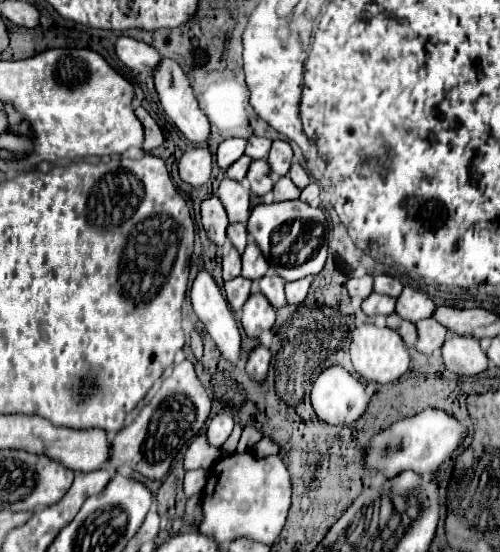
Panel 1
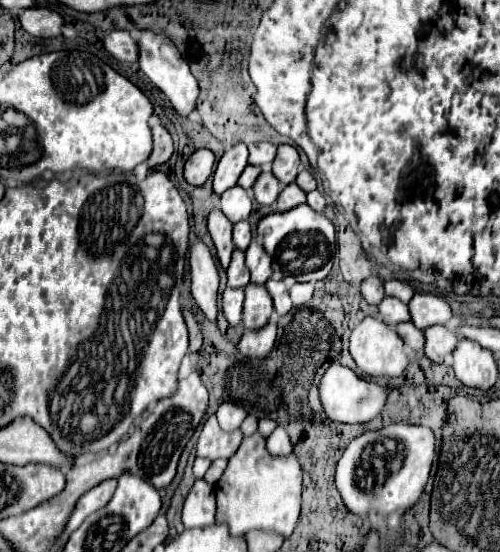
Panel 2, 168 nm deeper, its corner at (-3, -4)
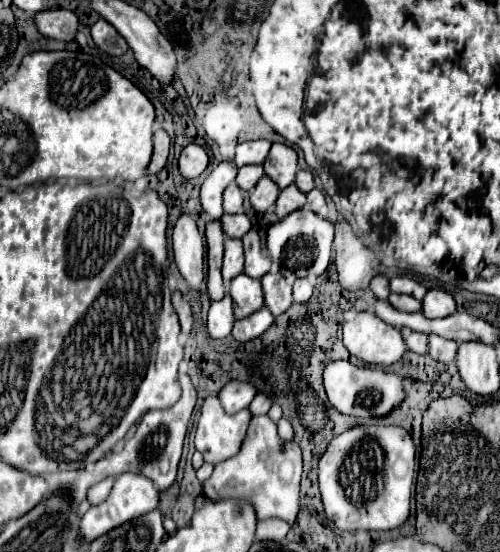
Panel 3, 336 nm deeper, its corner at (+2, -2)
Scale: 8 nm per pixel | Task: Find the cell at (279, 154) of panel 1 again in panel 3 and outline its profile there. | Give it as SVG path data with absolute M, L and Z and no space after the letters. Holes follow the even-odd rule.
M274 143L268 159L264 161L264 171L266 175L280 187L288 187L294 177L296 177L296 167L298 167L298 155L290 145L284 143Z

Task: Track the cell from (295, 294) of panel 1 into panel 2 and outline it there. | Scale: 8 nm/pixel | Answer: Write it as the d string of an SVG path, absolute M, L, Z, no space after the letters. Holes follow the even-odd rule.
M295 283L291 287L291 301L295 307L309 303L311 297L313 297L313 283Z

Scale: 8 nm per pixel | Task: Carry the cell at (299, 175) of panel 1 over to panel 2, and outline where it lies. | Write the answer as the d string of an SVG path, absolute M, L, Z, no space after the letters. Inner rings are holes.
M301 171L299 175L297 175L297 181L295 181L305 193L309 193L309 191L313 191L315 187L317 187L317 181L315 181L315 177L309 173L309 171Z

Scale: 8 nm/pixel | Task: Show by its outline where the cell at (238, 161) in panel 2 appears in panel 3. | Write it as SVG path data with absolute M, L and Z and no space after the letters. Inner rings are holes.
M226 159L214 165L212 173L204 179L200 201L202 201L202 209L210 215L210 219L222 217L222 191L236 179L236 171L238 169L232 163L232 159Z

